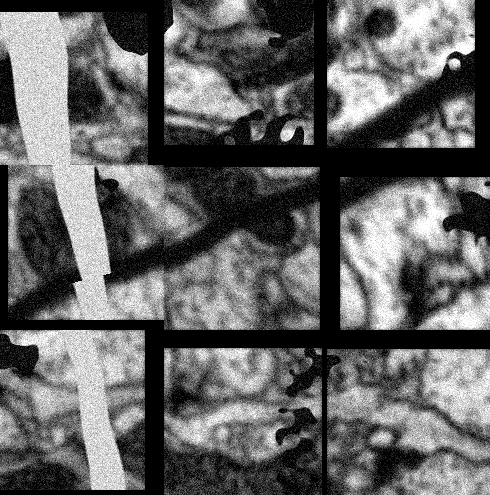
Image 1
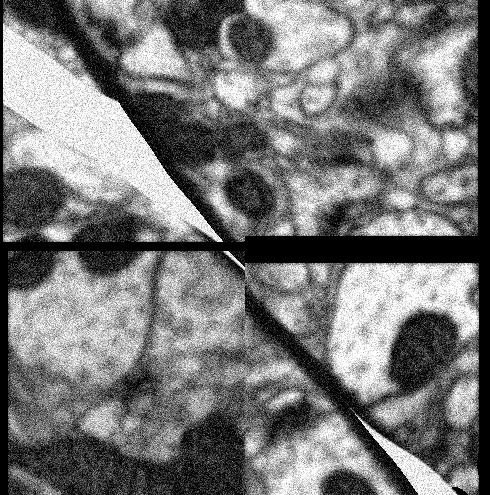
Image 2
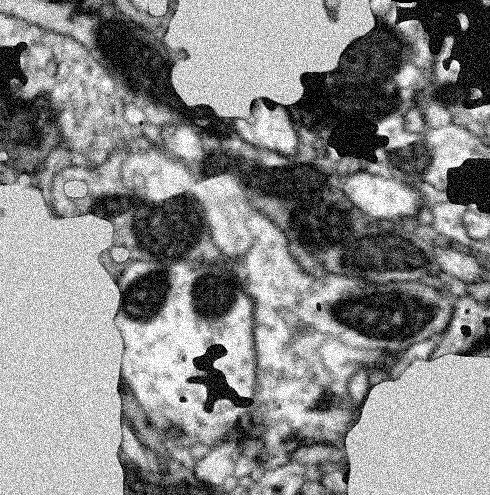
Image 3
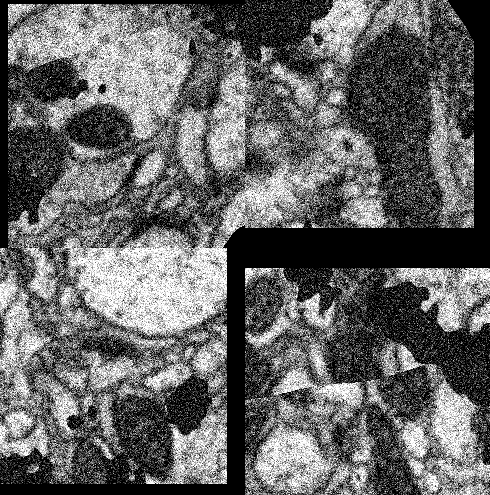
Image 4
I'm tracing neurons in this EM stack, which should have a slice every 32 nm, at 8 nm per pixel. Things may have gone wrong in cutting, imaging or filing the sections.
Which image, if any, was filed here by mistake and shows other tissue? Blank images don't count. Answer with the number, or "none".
none

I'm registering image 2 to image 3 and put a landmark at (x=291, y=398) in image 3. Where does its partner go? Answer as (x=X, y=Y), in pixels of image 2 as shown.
(x=191, y=351)

